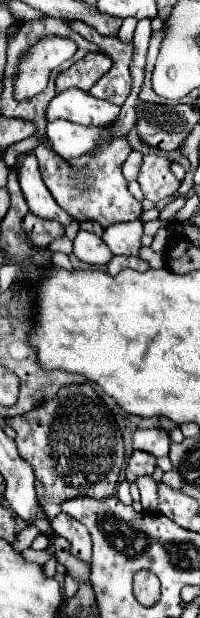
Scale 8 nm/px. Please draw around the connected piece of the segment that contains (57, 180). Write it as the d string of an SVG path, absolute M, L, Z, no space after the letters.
M125 138L113 140L111 144L103 146L97 154L87 154L83 158L77 158L77 164L65 162L63 158L55 156L49 148L37 146L35 156L39 160L41 176L57 204L67 210L73 218L81 220L97 220L101 226L109 226L113 222L127 222L137 220L143 212L141 202L135 200L127 190L127 180L121 174L121 166L125 158L131 152L131 146Z

